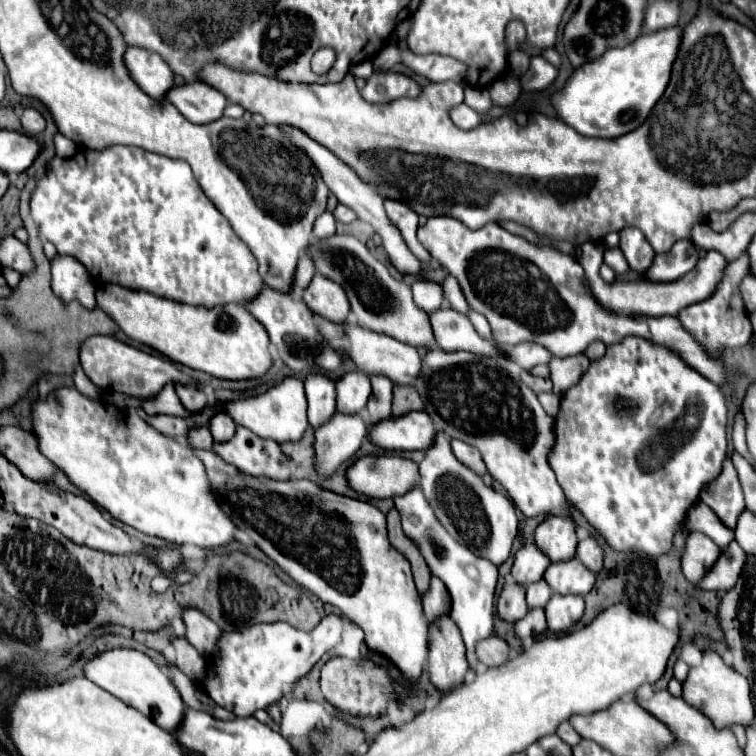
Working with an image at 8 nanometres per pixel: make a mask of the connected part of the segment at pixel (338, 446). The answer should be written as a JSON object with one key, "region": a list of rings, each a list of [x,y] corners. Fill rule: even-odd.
{"region":[[[335,413],[331,421],[315,429],[313,453],[319,477],[331,477],[345,461],[353,459],[365,437],[367,427],[359,415]]]}

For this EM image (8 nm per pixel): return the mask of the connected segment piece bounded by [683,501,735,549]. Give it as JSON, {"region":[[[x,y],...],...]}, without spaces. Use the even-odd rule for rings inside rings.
{"region":[[[697,501],[691,511],[687,513],[687,519],[683,523],[683,527],[691,533],[691,531],[699,531],[703,535],[707,535],[709,539],[713,539],[721,549],[727,547],[733,539],[735,539],[735,531],[731,531],[729,527],[723,527],[723,523],[719,523],[719,517],[703,503]]]}

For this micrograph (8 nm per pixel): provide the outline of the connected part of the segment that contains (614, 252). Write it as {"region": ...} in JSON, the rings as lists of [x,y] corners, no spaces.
{"region":[[[615,247],[615,249],[605,249],[605,263],[609,265],[609,267],[613,267],[613,271],[617,273],[617,271],[627,271],[629,269],[629,265],[627,265],[627,259],[625,259],[625,255],[621,253],[621,249],[619,247]]]}

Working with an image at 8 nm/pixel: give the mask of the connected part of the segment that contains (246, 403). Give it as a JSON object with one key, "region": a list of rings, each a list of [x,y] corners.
{"region":[[[287,377],[285,381],[281,381],[279,385],[275,385],[273,389],[269,389],[263,395],[243,399],[243,401],[229,401],[229,403],[225,403],[225,411],[239,425],[251,429],[255,435],[259,435],[263,439],[275,439],[277,443],[299,441],[309,427],[309,423],[307,423],[307,399],[305,399],[303,383],[295,377]]]}

